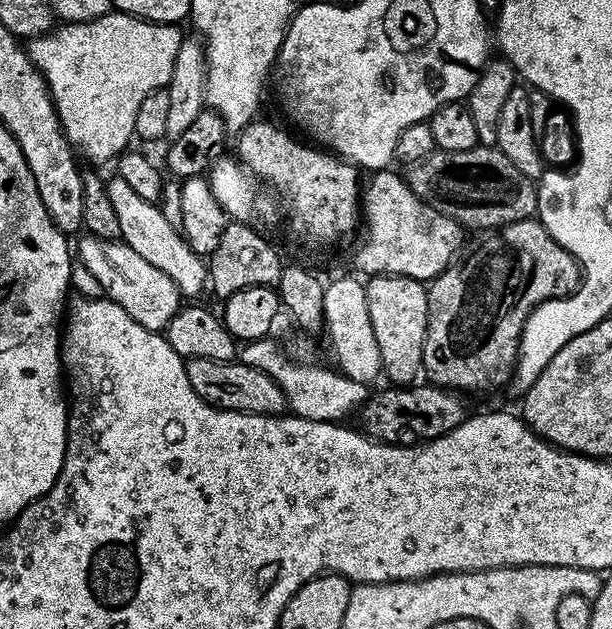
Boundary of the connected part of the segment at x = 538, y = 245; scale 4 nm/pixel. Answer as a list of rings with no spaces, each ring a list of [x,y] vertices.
[[[537,219],[517,221],[511,225],[503,225],[501,229],[487,232],[483,237],[486,238],[467,257],[459,256],[457,259],[451,261],[450,266],[440,276],[429,282],[428,285],[428,327],[426,328],[426,338],[424,339],[422,369],[425,376],[426,373],[430,376],[427,378],[433,384],[440,385],[442,388],[451,391],[461,391],[463,394],[482,393],[485,389],[494,389],[497,385],[504,384],[505,381],[507,384],[514,372],[514,364],[518,361],[520,335],[530,312],[545,301],[550,301],[553,297],[570,296],[571,293],[574,293],[578,289],[580,284],[580,266],[578,260],[568,251],[564,251],[564,247],[560,247],[560,243],[556,243],[556,239],[552,239],[552,235],[548,235],[548,231],[542,226],[541,221]]]

